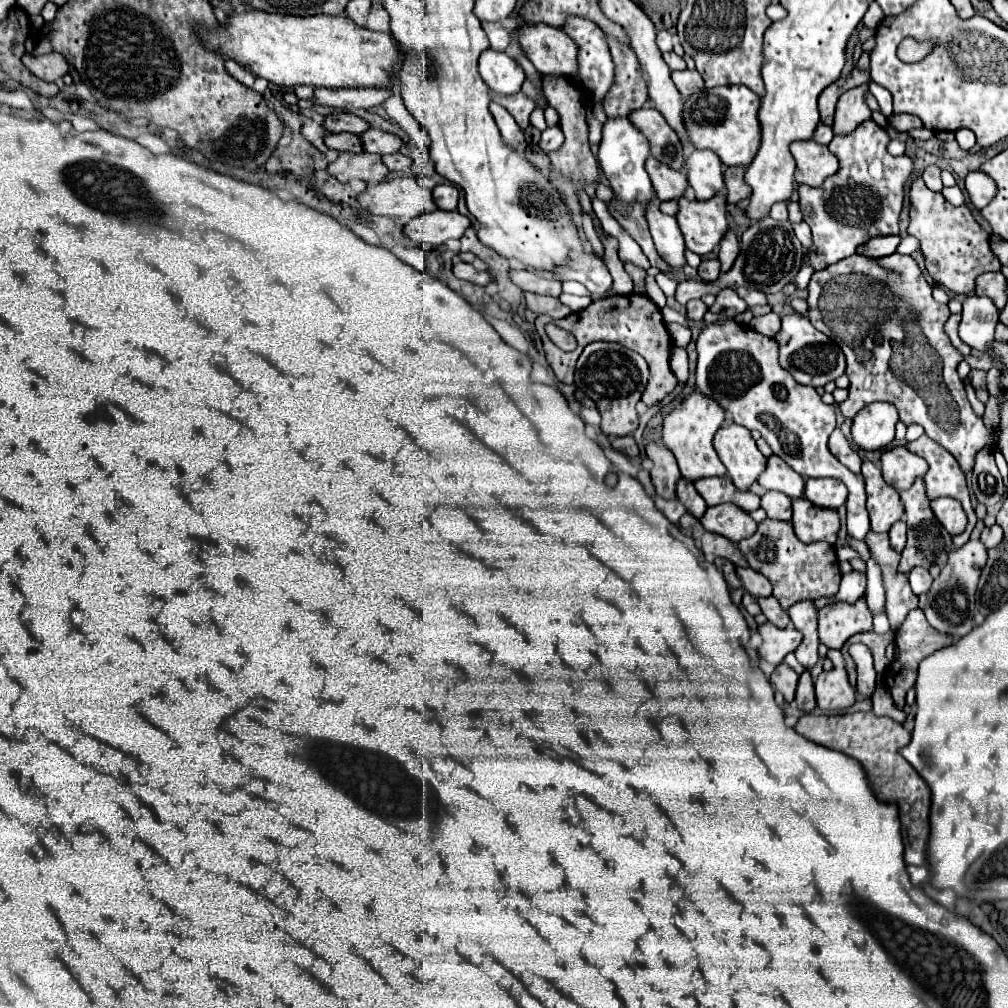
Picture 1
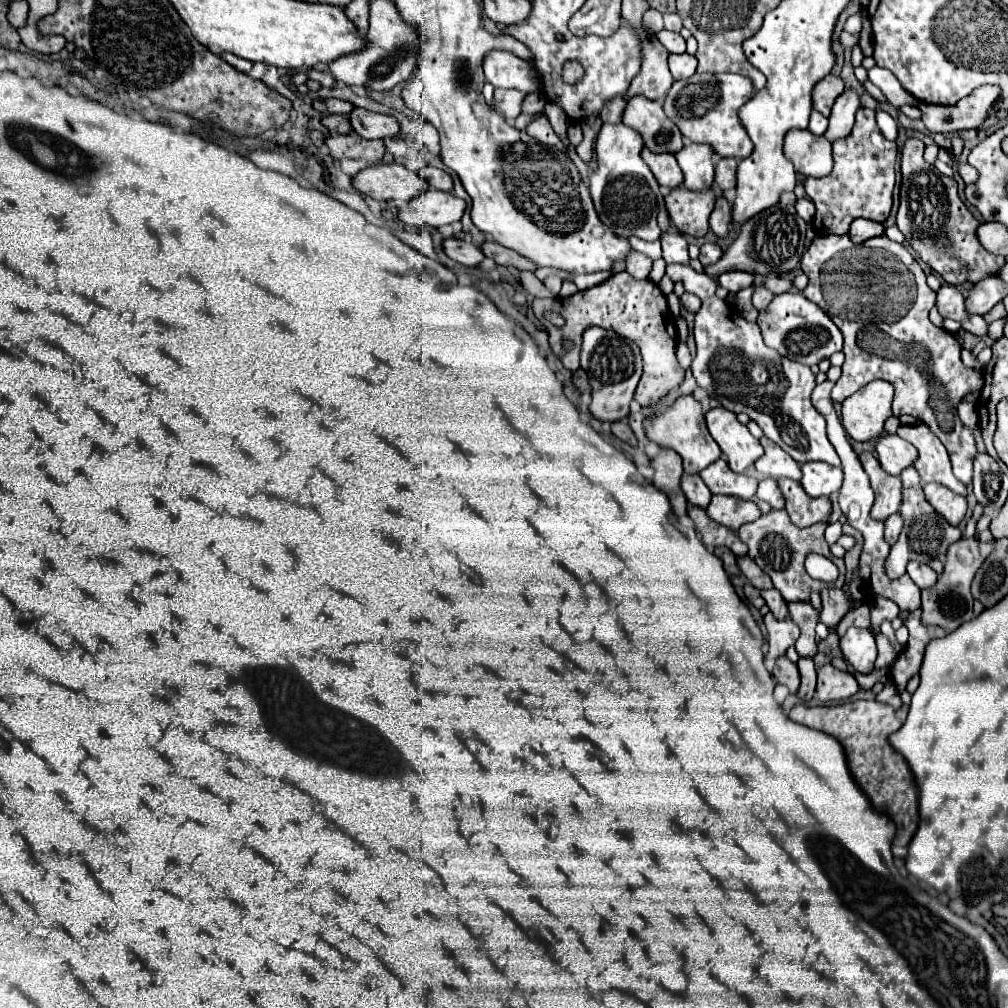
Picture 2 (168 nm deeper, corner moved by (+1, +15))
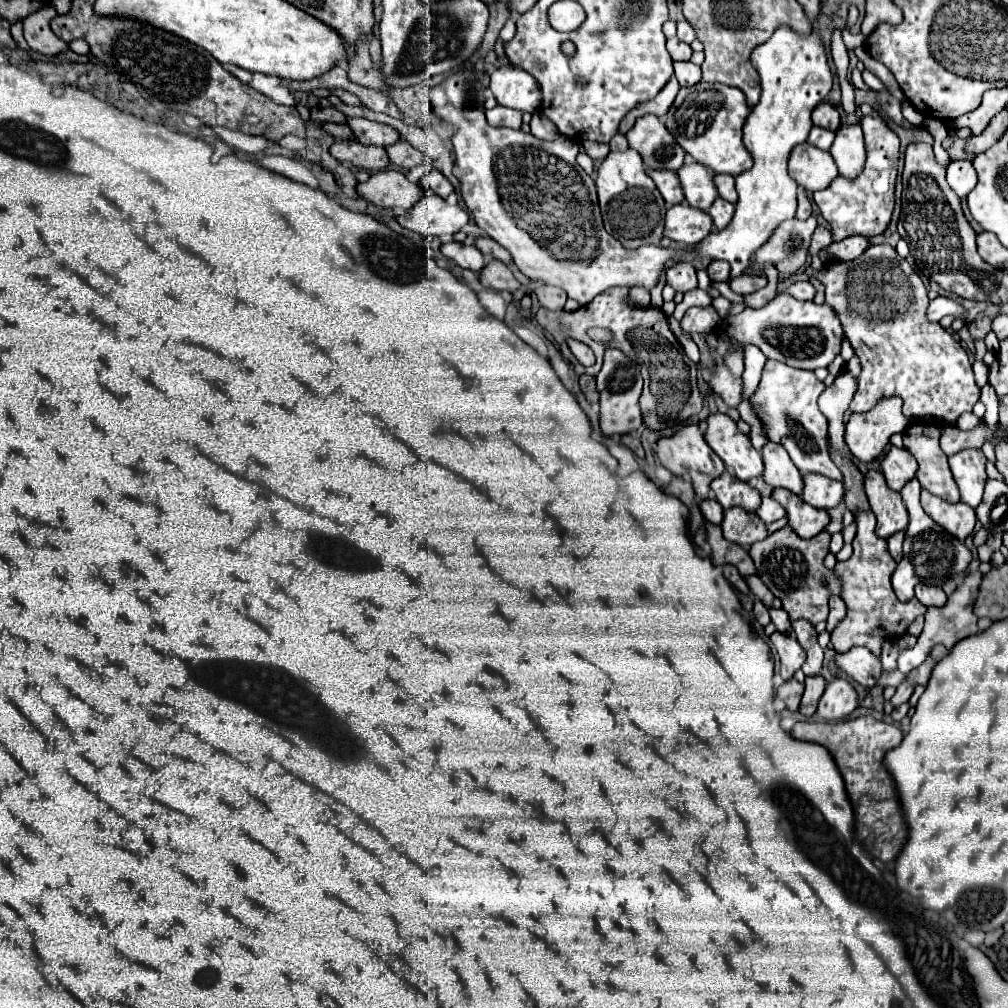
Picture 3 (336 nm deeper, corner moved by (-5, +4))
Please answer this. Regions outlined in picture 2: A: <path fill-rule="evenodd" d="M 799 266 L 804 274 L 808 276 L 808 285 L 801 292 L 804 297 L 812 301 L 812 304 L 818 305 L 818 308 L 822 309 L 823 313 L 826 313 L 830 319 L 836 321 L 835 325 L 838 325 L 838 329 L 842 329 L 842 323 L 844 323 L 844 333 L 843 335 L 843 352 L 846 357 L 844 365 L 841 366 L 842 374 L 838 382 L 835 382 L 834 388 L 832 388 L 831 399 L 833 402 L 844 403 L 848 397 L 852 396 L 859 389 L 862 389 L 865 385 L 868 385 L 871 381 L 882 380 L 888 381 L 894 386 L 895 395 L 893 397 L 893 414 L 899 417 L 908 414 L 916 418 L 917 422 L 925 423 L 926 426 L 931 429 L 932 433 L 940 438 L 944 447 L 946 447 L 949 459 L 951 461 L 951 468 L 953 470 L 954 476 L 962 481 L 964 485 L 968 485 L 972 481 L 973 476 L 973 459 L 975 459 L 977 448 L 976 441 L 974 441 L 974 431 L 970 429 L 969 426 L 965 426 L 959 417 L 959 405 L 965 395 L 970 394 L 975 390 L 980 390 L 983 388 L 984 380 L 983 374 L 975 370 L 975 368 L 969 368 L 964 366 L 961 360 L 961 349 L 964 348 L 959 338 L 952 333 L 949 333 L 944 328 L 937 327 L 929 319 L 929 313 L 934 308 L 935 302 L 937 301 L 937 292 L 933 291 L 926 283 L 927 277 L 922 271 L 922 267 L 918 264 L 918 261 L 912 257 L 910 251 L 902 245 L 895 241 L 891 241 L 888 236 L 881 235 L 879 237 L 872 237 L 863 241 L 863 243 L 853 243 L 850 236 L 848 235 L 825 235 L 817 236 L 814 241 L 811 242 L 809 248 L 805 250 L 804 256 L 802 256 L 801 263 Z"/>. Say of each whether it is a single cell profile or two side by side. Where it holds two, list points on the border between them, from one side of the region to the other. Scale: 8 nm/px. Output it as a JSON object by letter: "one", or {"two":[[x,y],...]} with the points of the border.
{"A":"one"}

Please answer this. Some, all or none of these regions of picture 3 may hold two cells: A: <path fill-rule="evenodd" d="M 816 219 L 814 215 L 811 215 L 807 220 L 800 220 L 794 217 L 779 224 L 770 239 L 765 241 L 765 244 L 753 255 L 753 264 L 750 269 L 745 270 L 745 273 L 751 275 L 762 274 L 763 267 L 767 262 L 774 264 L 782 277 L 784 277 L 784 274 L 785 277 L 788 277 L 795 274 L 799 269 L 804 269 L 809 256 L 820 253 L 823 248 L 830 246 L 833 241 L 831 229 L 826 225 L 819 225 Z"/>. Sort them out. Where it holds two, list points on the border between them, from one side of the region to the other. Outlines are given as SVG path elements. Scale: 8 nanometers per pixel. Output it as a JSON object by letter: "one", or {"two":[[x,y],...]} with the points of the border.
{"A":{"two":[[818,224],[810,237],[807,250],[809,255]]}}

